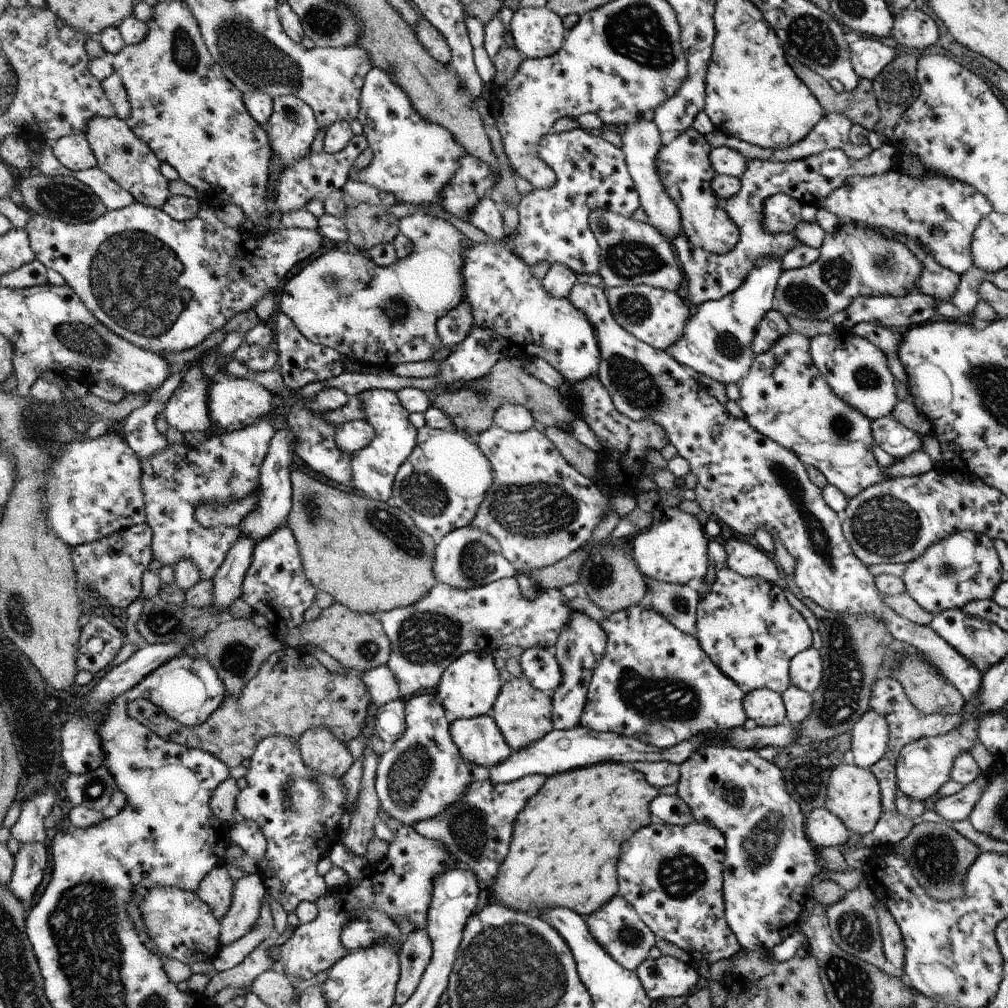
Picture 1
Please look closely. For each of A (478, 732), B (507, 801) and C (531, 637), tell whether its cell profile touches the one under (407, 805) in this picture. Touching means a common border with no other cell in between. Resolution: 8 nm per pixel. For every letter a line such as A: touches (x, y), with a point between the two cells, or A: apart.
A: touches (457, 747)
B: touches (445, 809)
C: touches (414, 694)

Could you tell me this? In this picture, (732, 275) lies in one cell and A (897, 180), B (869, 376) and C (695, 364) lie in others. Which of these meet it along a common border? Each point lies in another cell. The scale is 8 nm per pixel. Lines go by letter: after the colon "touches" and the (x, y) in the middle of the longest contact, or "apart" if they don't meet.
A: touches (854, 175)
B: apart
C: touches (742, 282)

